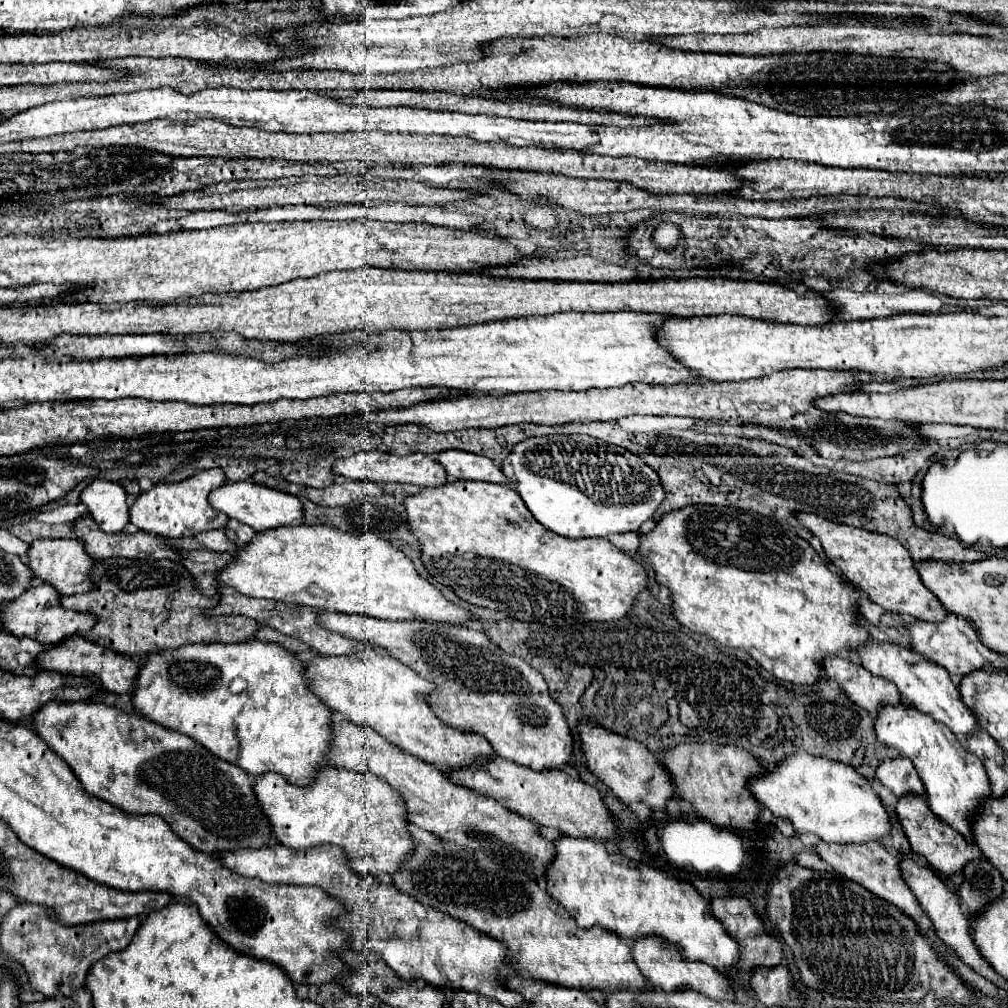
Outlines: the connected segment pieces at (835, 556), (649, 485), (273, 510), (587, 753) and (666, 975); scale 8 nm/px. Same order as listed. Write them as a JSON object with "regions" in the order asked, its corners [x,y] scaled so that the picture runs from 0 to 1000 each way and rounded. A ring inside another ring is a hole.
{"regions":[[[[789,509],[789,513],[801,527],[805,527],[805,531],[814,537],[822,559],[834,564],[834,570],[842,578],[846,578],[848,584],[858,588],[866,598],[884,608],[904,610],[914,616],[928,618],[930,614],[938,614],[938,602],[934,602],[932,594],[914,578],[902,547],[898,547],[898,543],[890,535],[874,529],[862,529],[844,521],[818,517],[816,513],[811,513],[807,509]]],[[[547,432],[521,436],[513,439],[499,455],[497,467],[505,479],[511,481],[511,487],[517,491],[529,513],[539,523],[559,533],[602,533],[606,529],[634,527],[634,523],[648,513],[650,505],[660,495],[652,469],[648,469],[638,455],[612,441],[594,441],[594,436],[584,432]]],[[[235,477],[235,479],[219,481],[207,489],[207,499],[215,507],[221,507],[225,513],[231,513],[237,519],[243,519],[243,521],[251,523],[253,527],[273,525],[273,523],[281,523],[281,521],[297,521],[299,513],[301,513],[301,501],[293,491],[287,491],[287,489],[281,489],[275,485],[267,485],[267,483],[251,479],[251,477]]],[[[576,713],[572,723],[574,723],[576,747],[580,751],[582,763],[594,775],[598,775],[618,797],[624,799],[630,795],[638,795],[644,801],[660,803],[662,795],[668,793],[668,777],[662,773],[662,765],[658,763],[654,753],[638,737],[602,725],[584,713]]],[[[652,928],[634,930],[634,932],[628,934],[628,941],[626,941],[628,955],[634,959],[634,963],[640,967],[640,971],[648,979],[654,979],[658,983],[668,983],[668,981],[674,981],[676,977],[686,977],[689,983],[695,983],[697,987],[703,987],[705,991],[723,991],[723,993],[729,991],[721,971],[713,963],[709,963],[709,959],[705,959],[701,955],[695,955],[695,953],[678,951],[678,947],[672,939],[660,938],[656,934],[658,932],[652,930]]]]}

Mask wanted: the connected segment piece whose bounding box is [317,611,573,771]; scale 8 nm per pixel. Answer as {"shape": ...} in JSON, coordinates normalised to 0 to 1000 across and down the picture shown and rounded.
{"shape":[[[320,606],[314,616],[346,634],[376,640],[416,672],[430,676],[432,684],[424,689],[426,703],[449,723],[479,729],[491,749],[535,765],[564,759],[566,725],[557,701],[545,691],[541,674],[519,654],[489,640],[479,626],[461,620],[414,614],[384,616],[334,606]]]}

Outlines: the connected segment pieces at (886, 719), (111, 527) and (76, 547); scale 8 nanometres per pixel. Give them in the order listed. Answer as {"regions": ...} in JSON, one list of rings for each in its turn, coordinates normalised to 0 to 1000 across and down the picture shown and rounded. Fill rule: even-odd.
{"regions":[[[[894,693],[890,699],[882,699],[882,701],[878,699],[878,701],[874,701],[872,707],[870,707],[870,711],[868,711],[866,725],[868,725],[868,731],[870,731],[872,737],[876,737],[878,741],[890,743],[894,749],[898,749],[898,751],[902,751],[906,755],[906,759],[908,759],[908,763],[910,763],[910,767],[912,767],[912,771],[914,771],[914,775],[918,779],[918,785],[922,789],[922,801],[924,801],[924,805],[932,813],[936,813],[938,816],[941,816],[945,822],[953,824],[953,828],[957,828],[957,830],[961,830],[965,834],[963,820],[961,820],[961,816],[963,816],[961,809],[963,809],[963,805],[967,805],[969,797],[983,787],[981,773],[977,769],[973,753],[969,753],[967,749],[963,749],[961,745],[957,745],[955,739],[953,739],[953,733],[949,729],[945,729],[938,719],[930,717],[924,709],[912,705],[910,701],[906,701],[898,693]]],[[[94,475],[78,491],[78,497],[104,529],[118,529],[128,519],[128,501],[124,495],[124,485],[104,475]]],[[[37,535],[29,541],[27,553],[27,563],[33,566],[33,570],[43,578],[53,580],[59,590],[76,590],[88,586],[88,572],[84,572],[84,566],[92,555],[84,551],[84,545],[80,545],[76,535]]]]}

